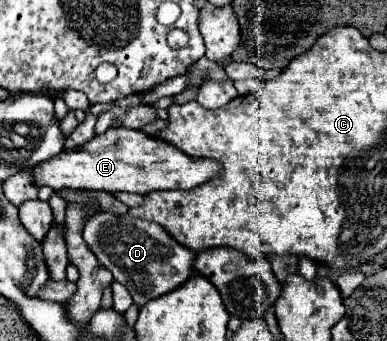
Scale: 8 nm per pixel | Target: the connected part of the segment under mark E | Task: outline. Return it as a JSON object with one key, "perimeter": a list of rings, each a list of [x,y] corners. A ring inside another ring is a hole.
{"perimeter":[[[109,127],[103,135],[95,135],[89,143],[39,163],[33,177],[37,187],[49,185],[53,191],[71,187],[145,195],[163,189],[195,189],[211,181],[215,175],[219,175],[219,171],[221,167],[215,159],[191,159],[191,155],[183,155],[183,151],[175,149],[171,143],[163,143],[163,139],[151,137],[139,129]]]}

